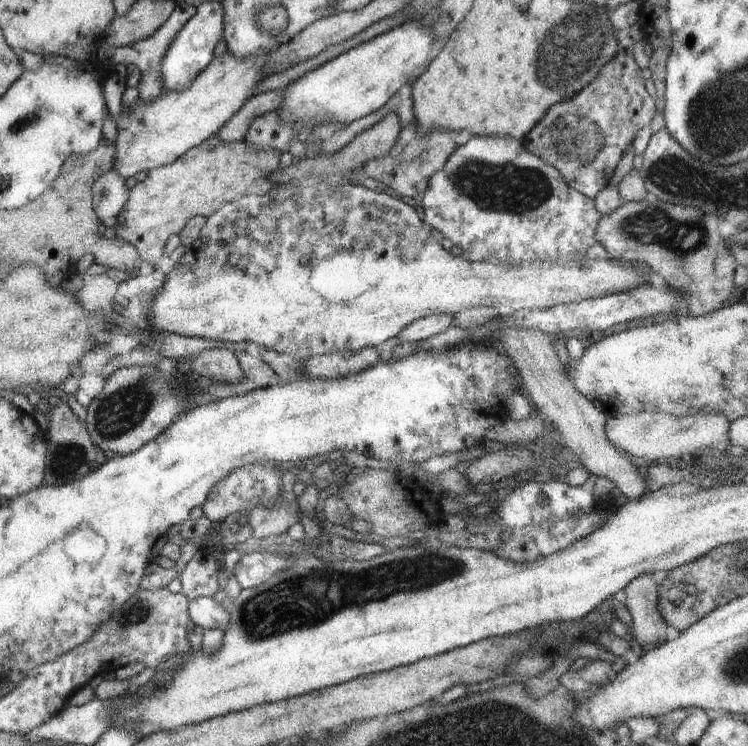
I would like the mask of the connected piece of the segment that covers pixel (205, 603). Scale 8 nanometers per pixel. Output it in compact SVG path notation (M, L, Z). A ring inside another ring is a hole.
M200 597L190 601L188 614L191 621L204 630L222 630L226 632L230 624L229 609L222 608L222 603L210 597Z

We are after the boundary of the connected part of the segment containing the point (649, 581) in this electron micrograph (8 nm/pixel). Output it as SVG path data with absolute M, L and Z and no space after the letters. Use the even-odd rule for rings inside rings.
M642 574L632 580L622 594L632 616L631 632L641 646L650 643L656 646L667 640L667 623L658 605L658 588L652 574Z

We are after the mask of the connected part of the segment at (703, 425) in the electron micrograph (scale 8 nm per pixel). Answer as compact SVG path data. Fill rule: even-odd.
M639 412L633 415L608 415L604 430L606 438L616 448L635 458L643 458L647 465L656 464L658 460L678 458L684 454L698 455L705 448L719 450L721 455L728 452L728 430L731 422L723 414L698 412L688 416L668 416L662 412Z

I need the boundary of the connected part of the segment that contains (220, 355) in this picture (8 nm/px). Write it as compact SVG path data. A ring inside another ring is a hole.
M214 348L202 351L192 360L194 370L199 378L209 382L238 386L245 380L245 374L232 351L224 348Z

